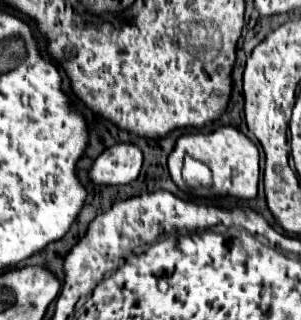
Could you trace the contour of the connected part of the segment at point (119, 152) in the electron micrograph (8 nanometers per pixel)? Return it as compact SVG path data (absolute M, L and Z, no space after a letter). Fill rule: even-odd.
M115 144L107 148L89 170L89 178L101 186L129 184L139 176L143 154L135 144Z

